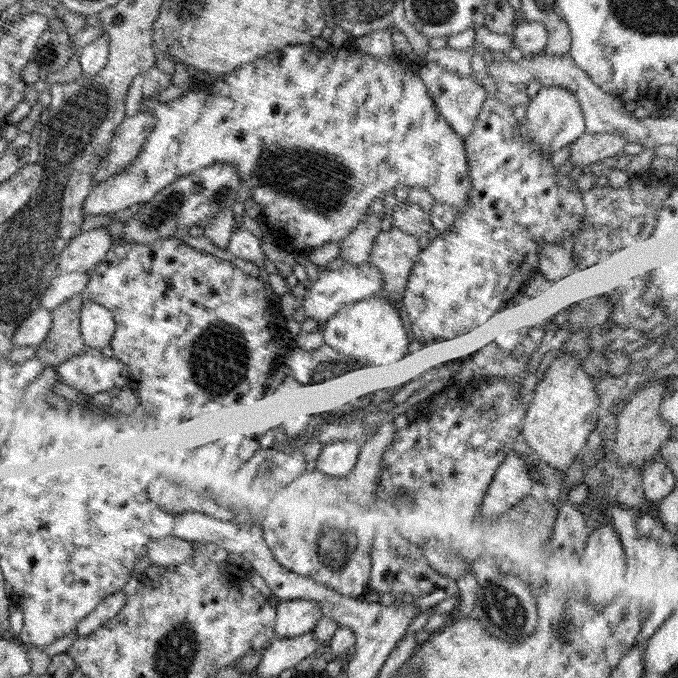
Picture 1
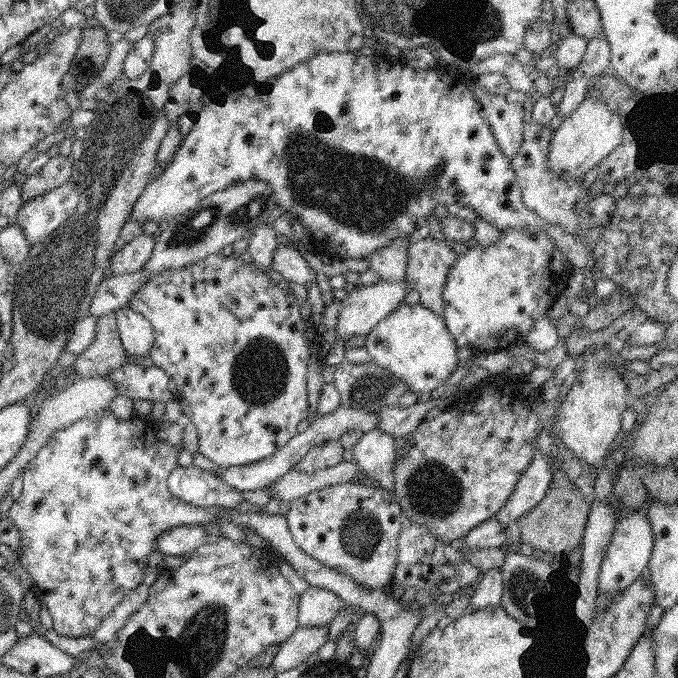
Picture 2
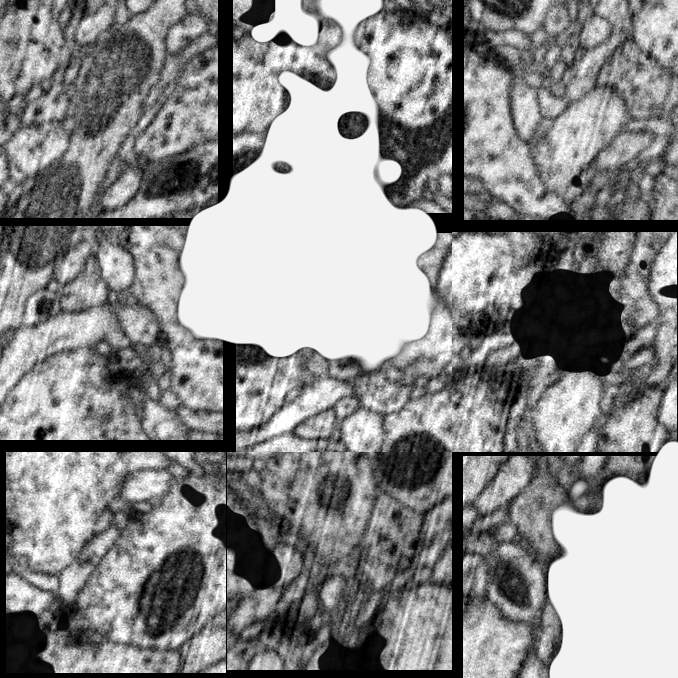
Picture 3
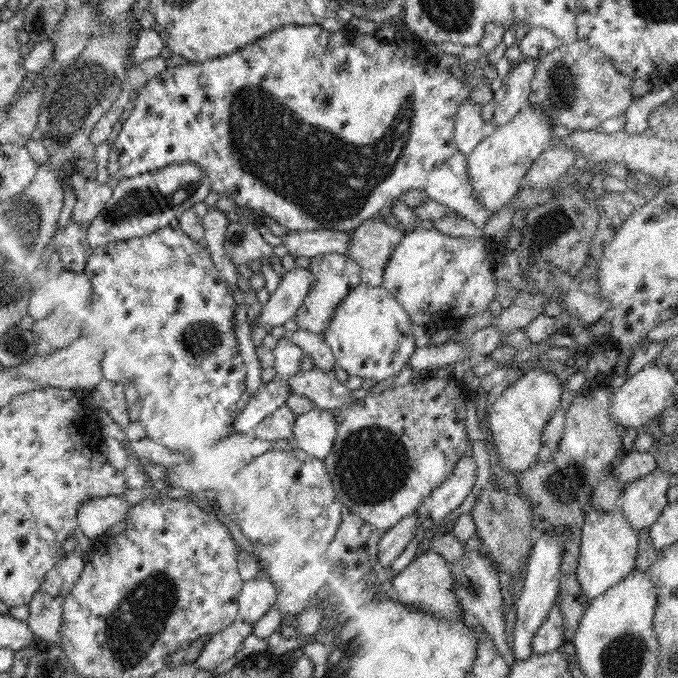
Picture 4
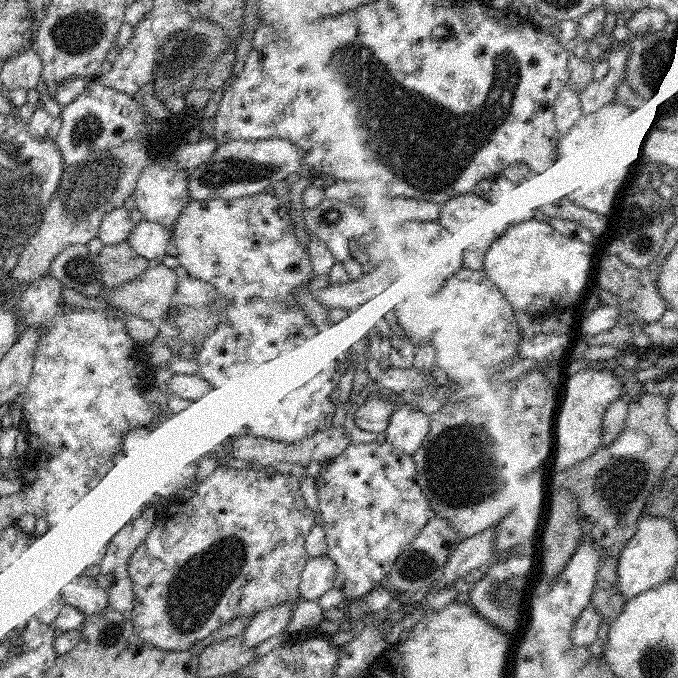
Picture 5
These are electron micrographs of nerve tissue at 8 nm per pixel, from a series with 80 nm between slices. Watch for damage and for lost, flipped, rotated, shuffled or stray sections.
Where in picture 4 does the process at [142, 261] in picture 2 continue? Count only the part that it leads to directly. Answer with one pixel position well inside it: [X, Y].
[92, 197]

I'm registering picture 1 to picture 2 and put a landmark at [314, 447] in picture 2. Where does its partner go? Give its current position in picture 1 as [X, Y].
[281, 459]

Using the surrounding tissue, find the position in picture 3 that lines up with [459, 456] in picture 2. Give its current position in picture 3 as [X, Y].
[445, 436]

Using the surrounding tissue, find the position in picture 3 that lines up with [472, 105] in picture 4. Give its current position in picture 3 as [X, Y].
[533, 97]

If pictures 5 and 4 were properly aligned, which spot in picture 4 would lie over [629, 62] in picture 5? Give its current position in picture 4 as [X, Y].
[527, 86]

